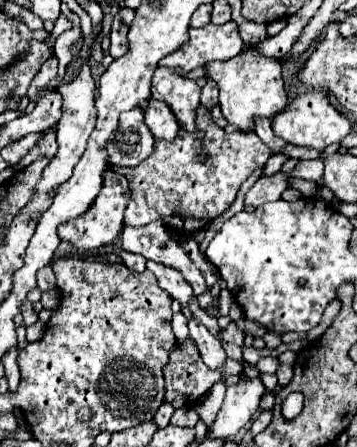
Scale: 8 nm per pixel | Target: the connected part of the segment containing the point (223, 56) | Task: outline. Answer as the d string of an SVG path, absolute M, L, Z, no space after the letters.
M234 20L222 26L206 24L202 28L190 28L190 40L184 44L184 48L164 58L162 66L182 68L182 74L188 74L190 70L212 60L230 60L242 50L244 42Z

